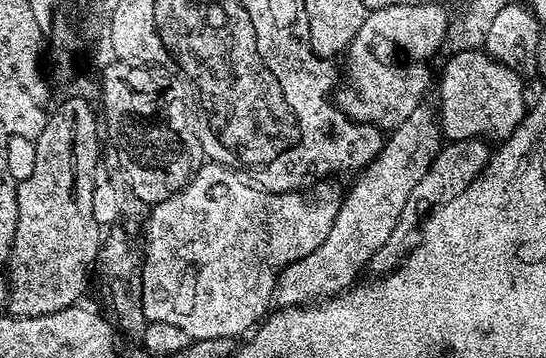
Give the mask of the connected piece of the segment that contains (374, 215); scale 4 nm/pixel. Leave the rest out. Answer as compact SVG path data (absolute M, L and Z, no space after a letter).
M428 106L414 109L402 125L391 128L379 157L355 176L356 184L341 198L326 241L280 272L274 296L277 308L315 304L321 297L347 292L361 278L360 270L369 266L371 258L390 239L410 189L426 176L442 146L437 108Z

